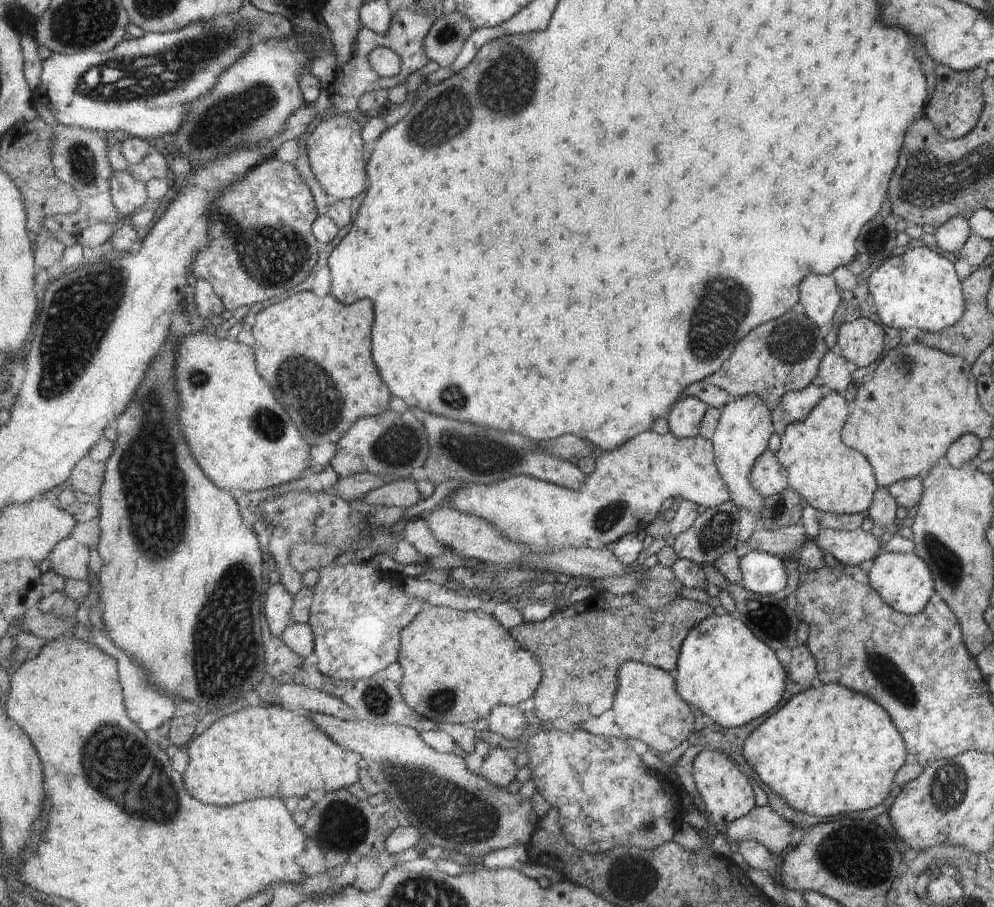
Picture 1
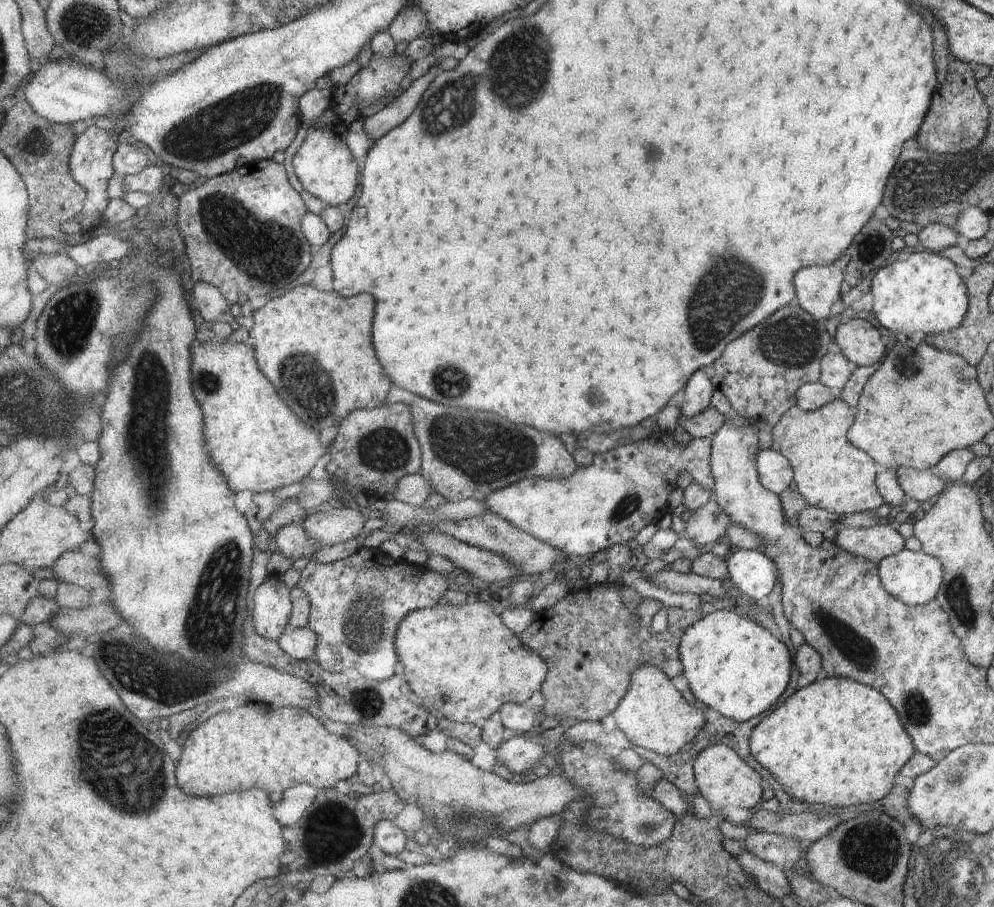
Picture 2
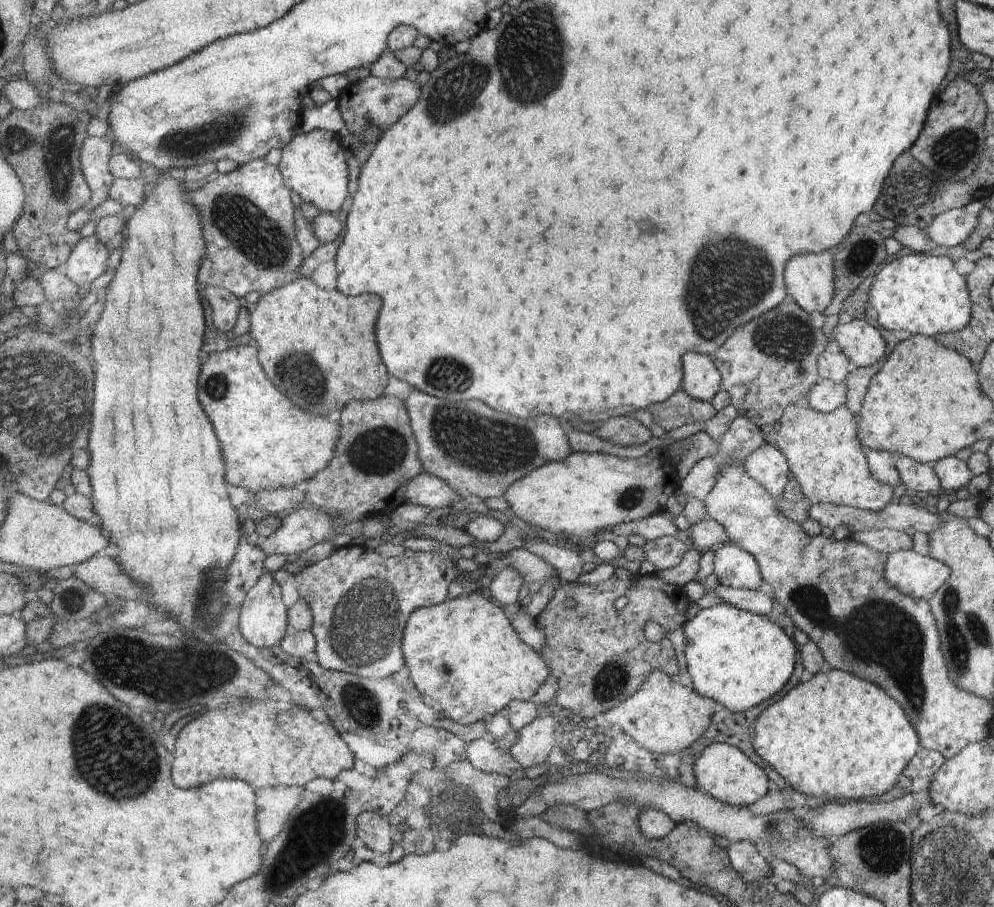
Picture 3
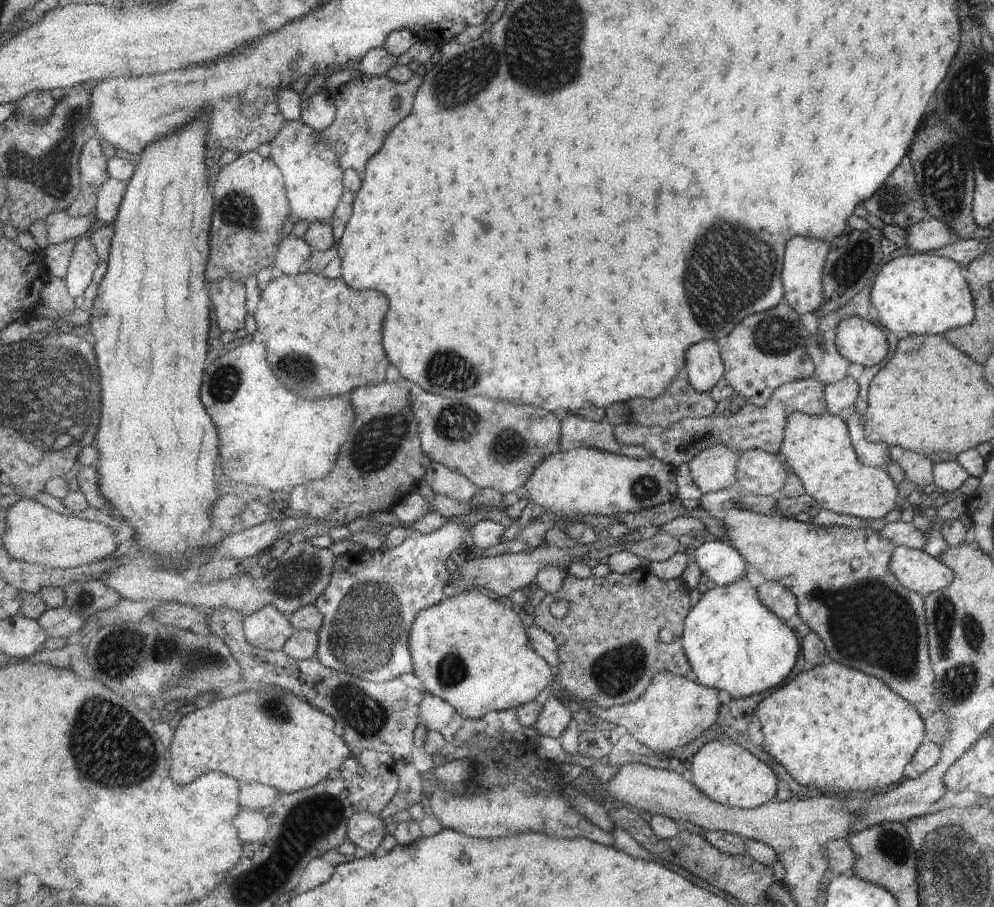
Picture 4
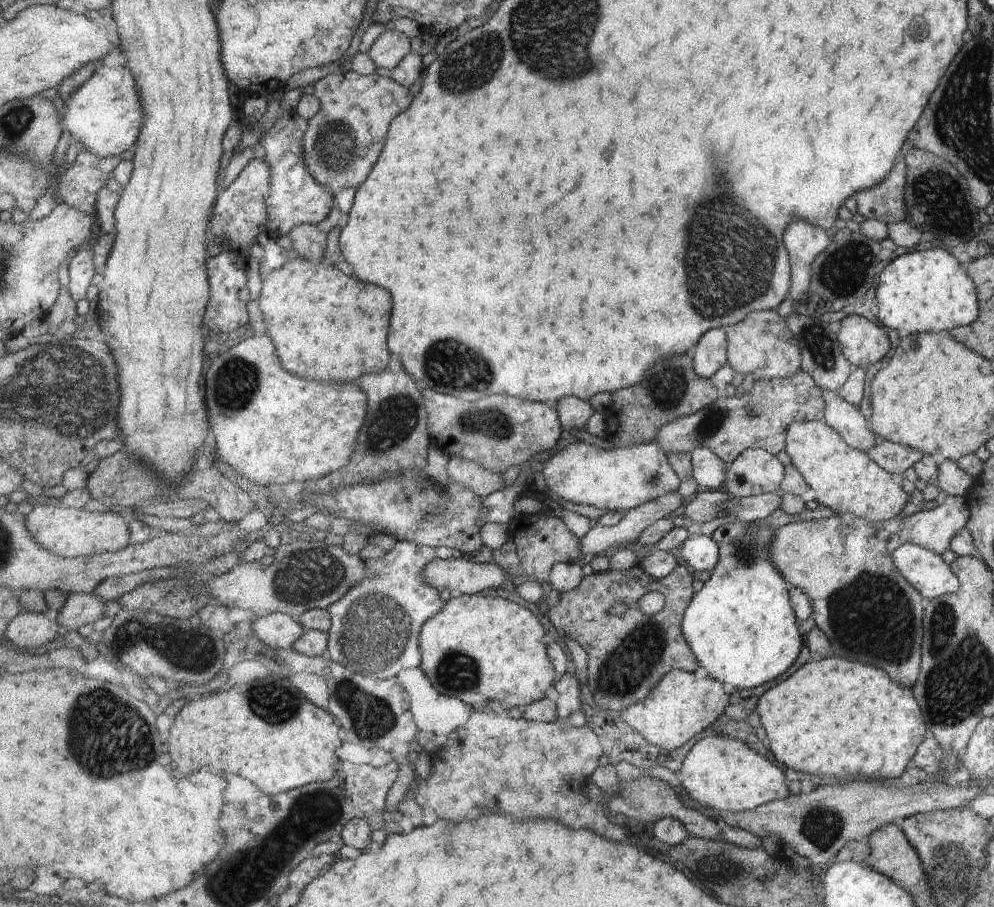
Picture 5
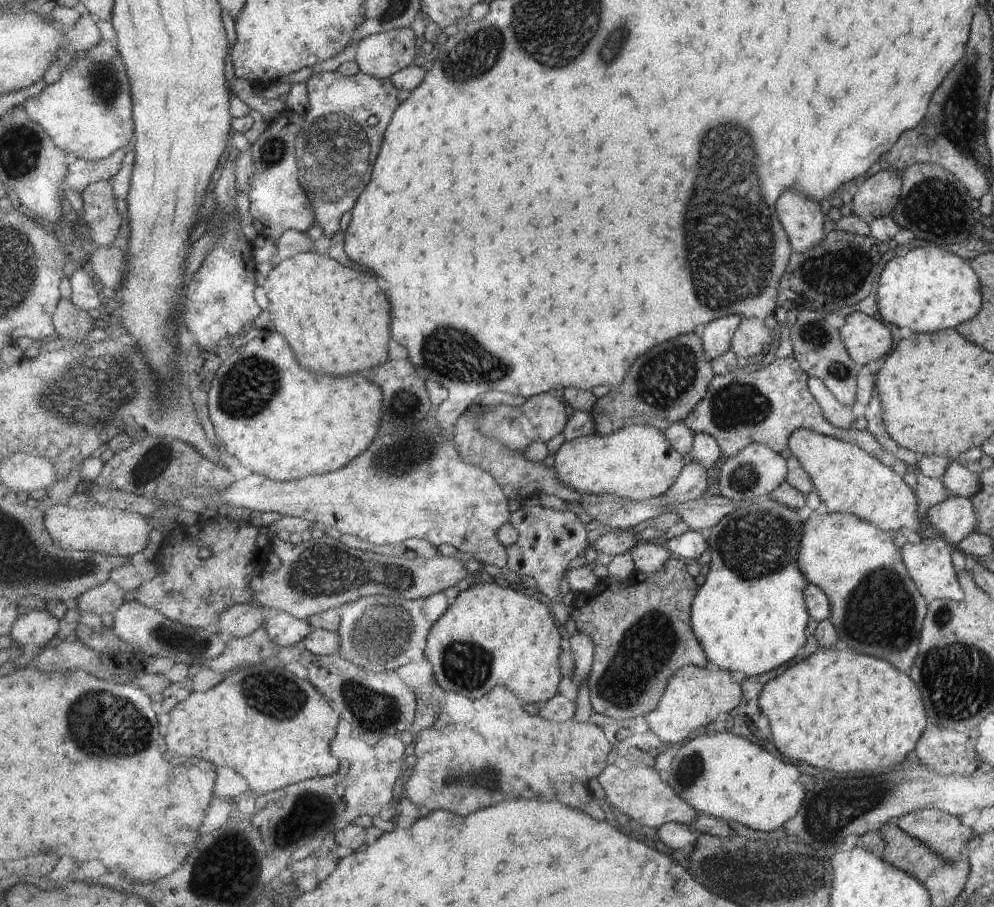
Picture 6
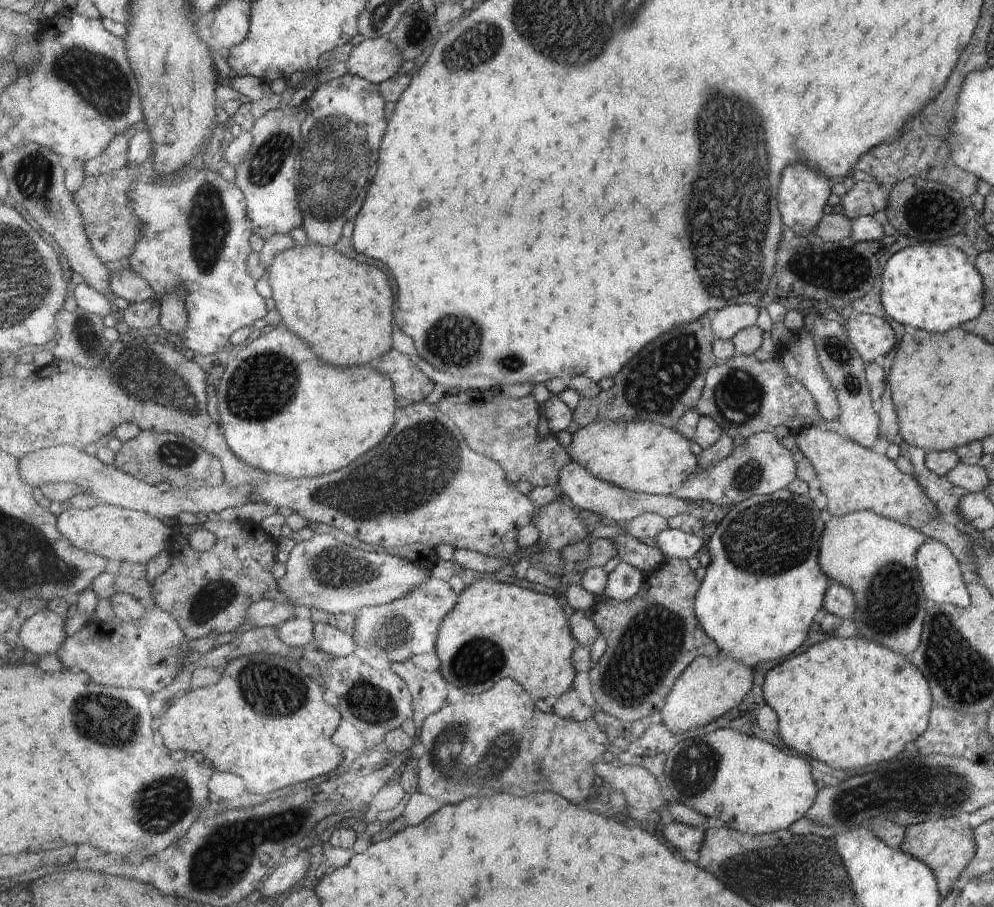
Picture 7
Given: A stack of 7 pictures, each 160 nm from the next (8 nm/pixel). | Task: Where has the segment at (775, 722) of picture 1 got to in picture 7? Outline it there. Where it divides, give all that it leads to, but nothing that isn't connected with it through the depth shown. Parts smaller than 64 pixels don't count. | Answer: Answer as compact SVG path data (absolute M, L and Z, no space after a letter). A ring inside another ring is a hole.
M856 636L847 638L847 640L837 640L837 638L830 637L823 640L823 642L810 646L805 652L797 656L789 656L787 660L777 664L765 674L762 684L762 696L765 704L777 714L776 734L787 748L793 748L795 752L799 752L803 756L811 756L811 758L827 764L830 768L841 768L841 770L876 767L881 762L894 760L904 754L903 747L905 744L914 742L927 730L928 713L933 704L931 694L927 690L927 684L925 684L925 678L903 656L893 654L893 652L889 652L889 650L885 650L877 644L865 644L865 642L857 640Z

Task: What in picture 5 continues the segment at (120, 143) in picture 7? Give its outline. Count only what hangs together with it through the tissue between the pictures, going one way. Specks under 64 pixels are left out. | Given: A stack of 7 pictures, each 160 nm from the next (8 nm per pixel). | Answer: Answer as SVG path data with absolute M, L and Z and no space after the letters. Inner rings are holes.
M89 149L81 150L59 184L60 201L95 217L98 192L107 186L121 161L121 155L101 158Z

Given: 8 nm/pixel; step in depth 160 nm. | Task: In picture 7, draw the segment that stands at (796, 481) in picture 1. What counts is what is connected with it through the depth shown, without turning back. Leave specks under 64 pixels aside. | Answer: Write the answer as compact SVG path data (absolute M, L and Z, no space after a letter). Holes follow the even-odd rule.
M802 427L792 437L798 452L815 468L819 492L827 499L827 512L831 512L833 516L845 516L851 512L870 511L895 520L919 530L929 539L943 543L959 565L969 564L969 568L975 571L965 537L955 529L955 524L949 525L942 521L935 504L925 496L913 476L902 474L887 456L875 454L873 450L859 446L840 432L830 432L825 428Z

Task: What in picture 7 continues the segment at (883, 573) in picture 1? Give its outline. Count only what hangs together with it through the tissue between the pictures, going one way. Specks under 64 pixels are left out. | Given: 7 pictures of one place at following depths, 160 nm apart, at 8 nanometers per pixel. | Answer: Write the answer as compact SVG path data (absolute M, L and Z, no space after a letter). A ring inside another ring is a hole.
M923 542L915 552L915 569L924 599L963 609L970 604L959 562L943 543Z

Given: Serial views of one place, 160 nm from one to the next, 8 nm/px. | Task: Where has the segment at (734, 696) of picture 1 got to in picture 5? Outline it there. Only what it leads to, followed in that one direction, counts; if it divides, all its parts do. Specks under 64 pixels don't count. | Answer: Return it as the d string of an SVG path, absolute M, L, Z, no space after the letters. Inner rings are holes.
M736 521L720 525L711 533L711 538L718 545L718 563L710 572L709 579L695 593L682 622L686 641L706 676L721 684L731 684L739 691L755 688L781 676L795 662L803 642L788 599L788 584L767 556L766 548L775 532L765 526L751 528L749 524L752 523Z

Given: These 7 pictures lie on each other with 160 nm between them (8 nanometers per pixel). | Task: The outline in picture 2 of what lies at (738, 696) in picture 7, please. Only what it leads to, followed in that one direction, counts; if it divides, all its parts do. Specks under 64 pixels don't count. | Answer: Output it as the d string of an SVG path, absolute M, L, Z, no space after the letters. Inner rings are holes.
M643 665L634 672L630 690L617 710L599 722L605 726L605 732L613 732L619 727L633 745L660 755L674 755L695 739L697 730L703 726L703 714L685 700L667 673L655 665Z

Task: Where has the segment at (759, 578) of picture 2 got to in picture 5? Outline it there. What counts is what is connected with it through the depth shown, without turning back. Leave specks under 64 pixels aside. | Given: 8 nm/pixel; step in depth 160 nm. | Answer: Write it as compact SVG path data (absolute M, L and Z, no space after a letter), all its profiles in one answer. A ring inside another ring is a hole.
M692 535L681 546L681 556L695 575L703 570L711 572L718 563L718 545L711 536Z

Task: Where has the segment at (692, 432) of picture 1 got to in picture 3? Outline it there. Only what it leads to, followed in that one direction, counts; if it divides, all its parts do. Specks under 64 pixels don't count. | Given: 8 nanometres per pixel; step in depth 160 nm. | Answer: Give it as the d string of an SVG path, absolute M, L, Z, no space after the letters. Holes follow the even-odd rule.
M689 352L684 360L683 390L694 400L710 402L720 388L720 376L707 355Z

